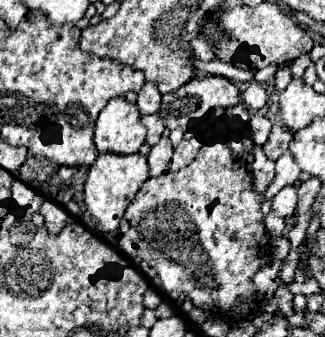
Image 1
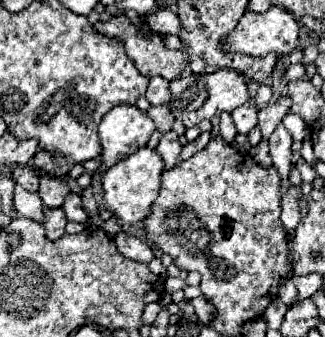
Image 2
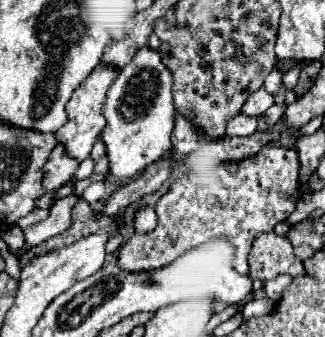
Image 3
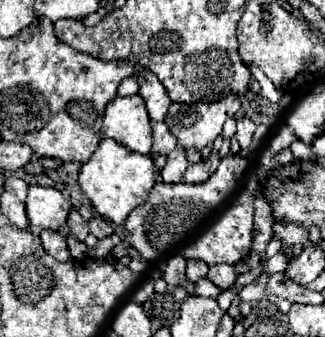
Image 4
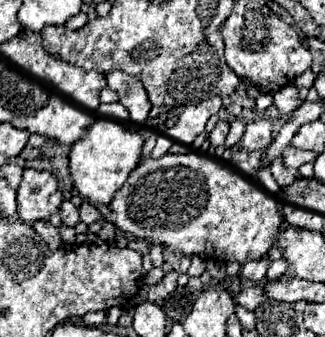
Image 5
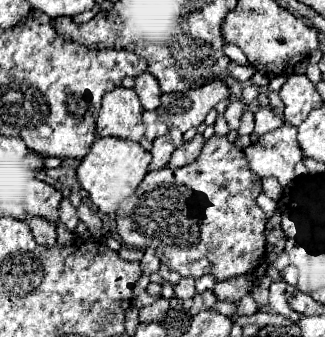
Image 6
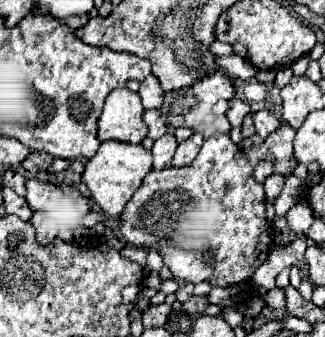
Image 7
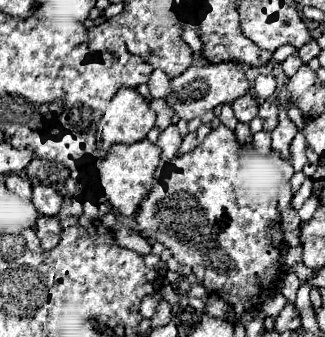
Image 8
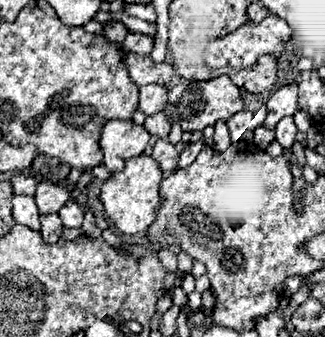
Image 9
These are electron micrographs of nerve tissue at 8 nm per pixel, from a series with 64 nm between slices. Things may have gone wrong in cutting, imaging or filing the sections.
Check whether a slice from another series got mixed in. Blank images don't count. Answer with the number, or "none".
3

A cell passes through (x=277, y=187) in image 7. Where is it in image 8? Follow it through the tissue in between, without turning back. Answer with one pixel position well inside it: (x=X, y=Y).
(x=297, y=149)

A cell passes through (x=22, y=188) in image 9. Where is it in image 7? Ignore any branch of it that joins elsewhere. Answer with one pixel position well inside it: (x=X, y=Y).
(x=14, y=180)

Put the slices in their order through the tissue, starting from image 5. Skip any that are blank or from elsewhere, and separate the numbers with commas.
5, 4, 6, 7, 1, 8, 2, 9

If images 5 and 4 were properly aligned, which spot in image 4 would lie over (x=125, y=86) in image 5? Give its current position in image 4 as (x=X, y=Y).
(x=141, y=78)

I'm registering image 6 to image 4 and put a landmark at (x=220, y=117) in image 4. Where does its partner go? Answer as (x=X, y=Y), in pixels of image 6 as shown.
(x=207, y=105)

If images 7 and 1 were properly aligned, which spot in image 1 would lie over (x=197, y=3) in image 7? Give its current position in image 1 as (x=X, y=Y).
(x=192, y=9)

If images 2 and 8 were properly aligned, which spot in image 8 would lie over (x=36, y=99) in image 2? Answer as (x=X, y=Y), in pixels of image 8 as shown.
(x=34, y=106)

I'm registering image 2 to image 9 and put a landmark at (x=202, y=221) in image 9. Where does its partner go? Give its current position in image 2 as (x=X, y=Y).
(x=196, y=229)

